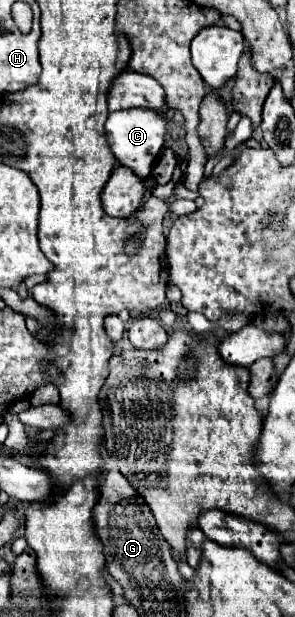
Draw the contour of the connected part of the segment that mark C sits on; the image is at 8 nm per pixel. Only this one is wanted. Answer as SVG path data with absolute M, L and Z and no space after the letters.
M130 110L130 112L110 112L106 120L106 138L112 148L112 154L116 160L134 170L136 176L148 178L152 172L152 164L164 144L164 134L166 134L166 124L168 120L158 114L158 112L146 112L146 110Z

